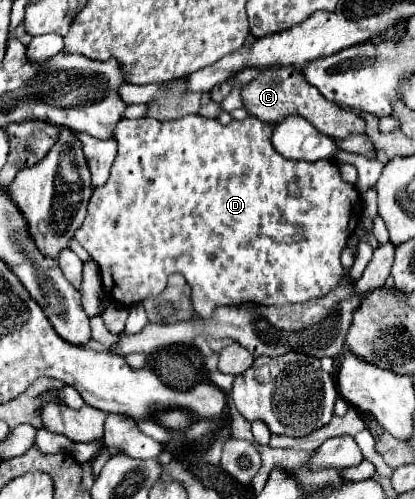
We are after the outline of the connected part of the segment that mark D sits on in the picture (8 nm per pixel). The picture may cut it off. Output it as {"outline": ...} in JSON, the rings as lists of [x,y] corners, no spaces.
{"outline":[[[185,115],[175,121],[157,121],[151,117],[138,119],[121,119],[115,127],[115,139],[119,143],[117,159],[111,167],[109,181],[103,187],[97,187],[91,195],[91,201],[87,205],[87,217],[77,229],[75,239],[79,245],[93,257],[93,261],[101,269],[101,279],[105,287],[105,295],[115,301],[117,305],[137,305],[145,301],[147,297],[157,297],[165,285],[167,277],[171,273],[181,273],[187,283],[193,289],[193,307],[195,313],[201,317],[209,317],[215,305],[239,305],[245,301],[261,303],[261,305],[287,305],[287,303],[305,303],[315,297],[323,297],[329,293],[341,279],[343,267],[339,261],[341,251],[347,245],[347,239],[351,235],[349,229],[349,217],[351,217],[351,201],[353,201],[353,229],[359,223],[361,215],[361,199],[353,185],[345,183],[331,159],[321,161],[293,161],[285,159],[281,153],[275,151],[271,143],[273,125],[263,123],[257,117],[247,117],[243,121],[231,121],[229,125],[221,125],[217,119],[201,117],[201,115]]]}

